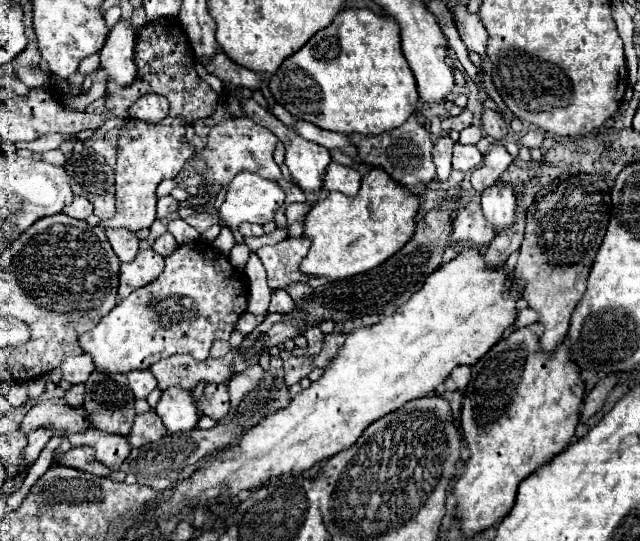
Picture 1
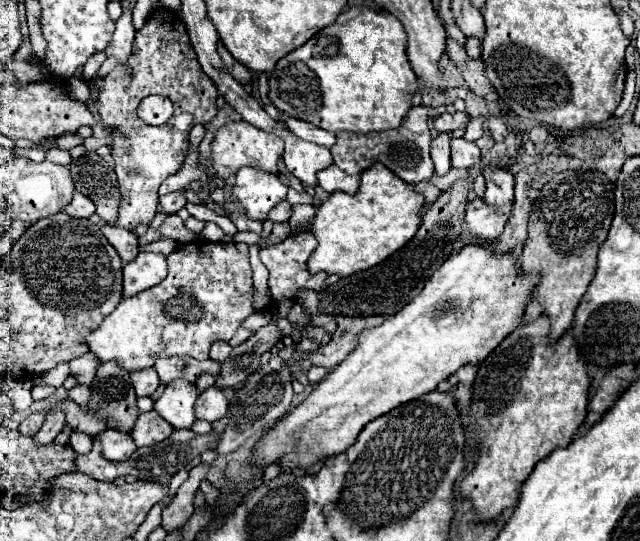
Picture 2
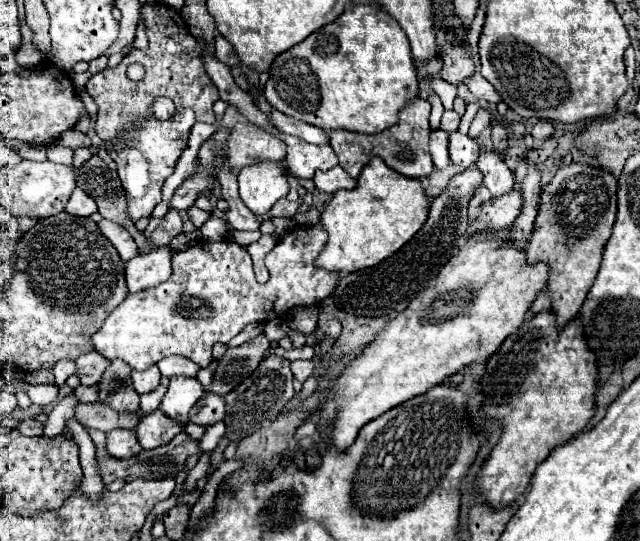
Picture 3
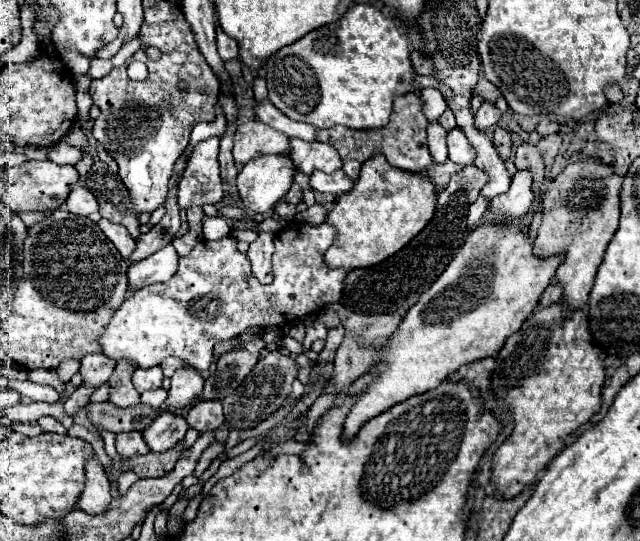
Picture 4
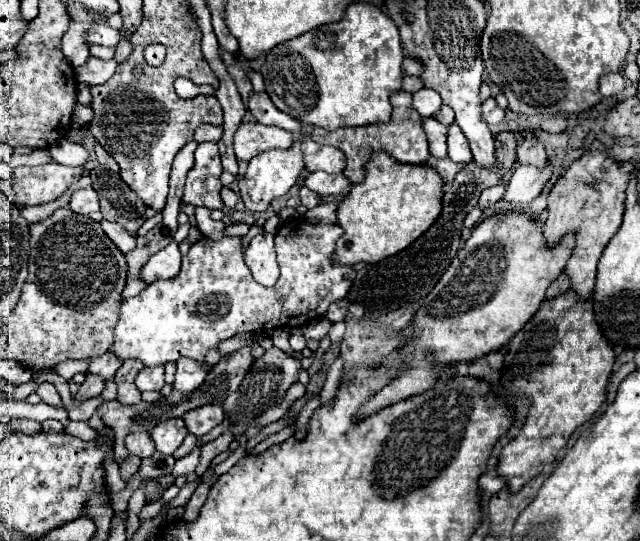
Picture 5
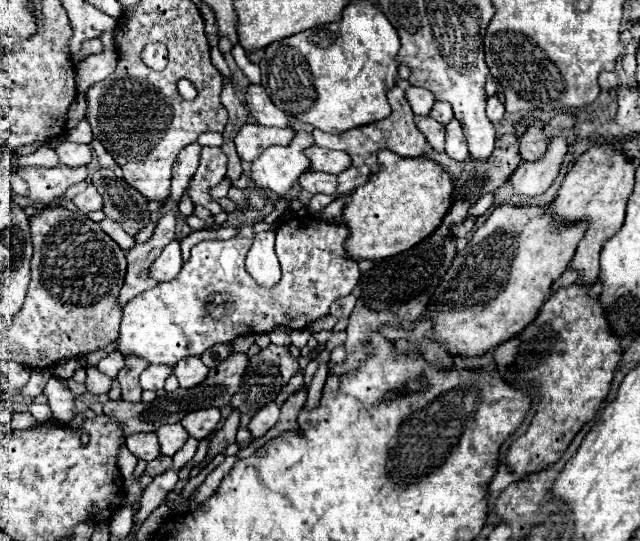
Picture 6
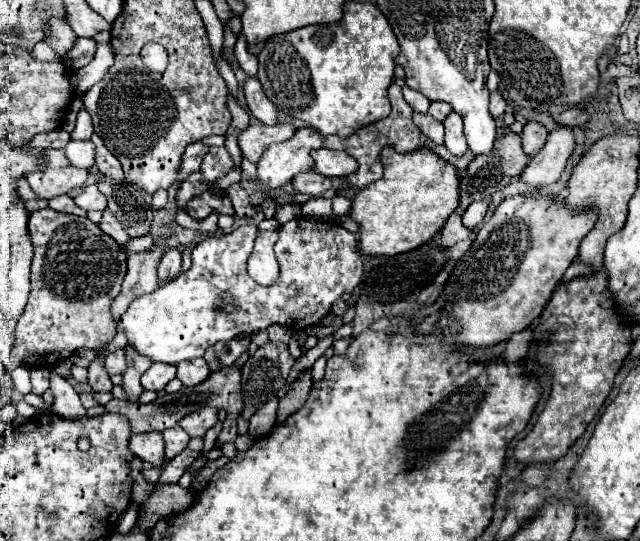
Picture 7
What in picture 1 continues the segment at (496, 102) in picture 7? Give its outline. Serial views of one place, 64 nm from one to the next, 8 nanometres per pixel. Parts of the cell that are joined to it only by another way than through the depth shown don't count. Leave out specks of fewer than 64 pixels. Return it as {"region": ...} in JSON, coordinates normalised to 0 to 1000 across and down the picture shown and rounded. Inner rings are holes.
{"region":[[[731,233],[728,240],[719,244],[719,259],[716,259],[716,262],[719,262],[719,266],[728,266],[728,270],[731,270],[731,266],[741,270],[741,266],[747,266],[750,255],[753,255],[750,237],[747,237],[747,233]]]}

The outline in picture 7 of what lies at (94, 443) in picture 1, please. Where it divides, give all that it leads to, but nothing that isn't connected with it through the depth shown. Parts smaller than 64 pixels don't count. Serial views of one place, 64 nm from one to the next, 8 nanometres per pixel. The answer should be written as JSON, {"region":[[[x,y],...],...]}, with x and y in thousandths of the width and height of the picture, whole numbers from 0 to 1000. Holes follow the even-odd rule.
{"region":[[[231,799],[231,802],[206,802],[203,806],[203,832],[222,850],[231,850],[234,858],[253,858],[256,854],[256,813],[250,799]]]}

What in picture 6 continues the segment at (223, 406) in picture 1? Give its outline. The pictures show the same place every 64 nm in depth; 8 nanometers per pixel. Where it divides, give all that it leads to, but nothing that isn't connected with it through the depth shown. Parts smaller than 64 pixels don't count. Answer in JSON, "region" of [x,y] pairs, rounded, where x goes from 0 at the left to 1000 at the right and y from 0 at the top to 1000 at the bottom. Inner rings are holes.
{"region":[[[316,754],[316,758],[303,758],[303,762],[291,765],[281,780],[294,795],[297,806],[316,813],[338,791],[344,773],[347,769],[344,769],[341,754]]]}

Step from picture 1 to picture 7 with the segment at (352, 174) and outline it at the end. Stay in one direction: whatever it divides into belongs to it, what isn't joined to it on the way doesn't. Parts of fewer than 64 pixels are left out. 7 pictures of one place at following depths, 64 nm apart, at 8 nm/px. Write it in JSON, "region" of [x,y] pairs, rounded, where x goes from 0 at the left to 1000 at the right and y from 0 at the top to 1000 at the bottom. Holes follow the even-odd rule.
{"region":[[[484,314],[484,318],[475,318],[475,322],[459,325],[456,344],[459,344],[463,355],[484,359],[484,362],[497,362],[497,359],[506,359],[509,351],[519,348],[519,329],[503,325],[503,322],[497,322],[497,318]]]}

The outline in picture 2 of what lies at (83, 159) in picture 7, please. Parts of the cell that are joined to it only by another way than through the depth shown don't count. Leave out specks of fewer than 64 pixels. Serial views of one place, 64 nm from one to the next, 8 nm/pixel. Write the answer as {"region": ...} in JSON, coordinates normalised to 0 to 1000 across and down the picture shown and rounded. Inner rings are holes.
{"region":[[[81,274],[81,277],[75,277],[72,281],[72,296],[75,299],[84,299],[84,303],[109,303],[109,285],[106,281],[100,281],[100,277],[94,277],[94,274]]]}

